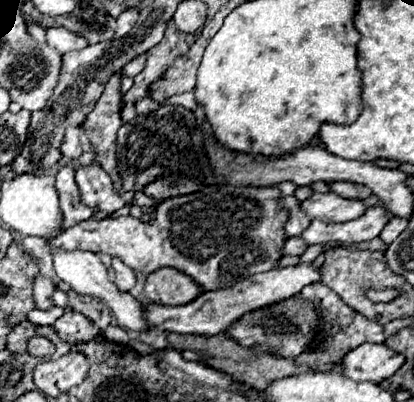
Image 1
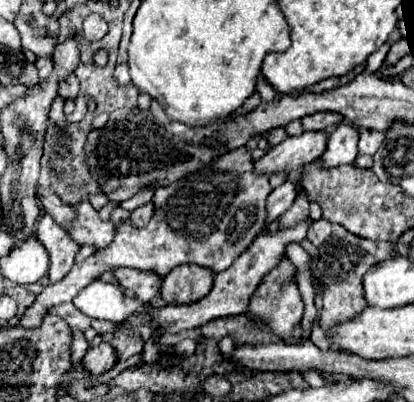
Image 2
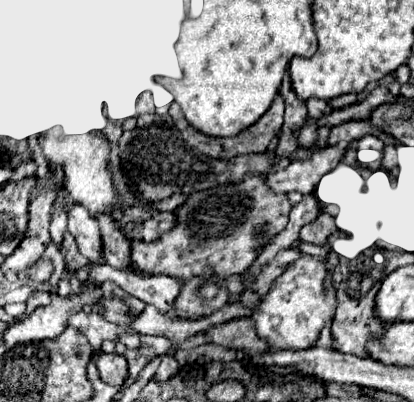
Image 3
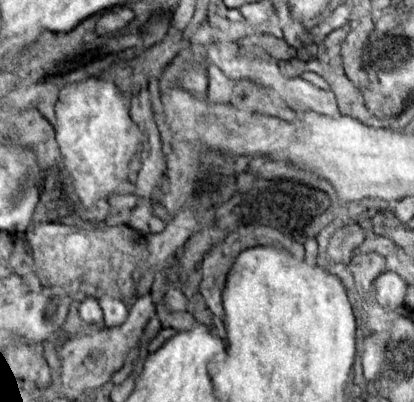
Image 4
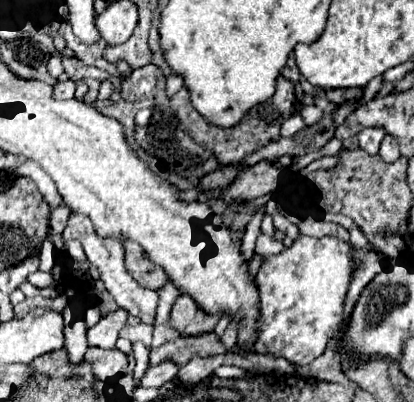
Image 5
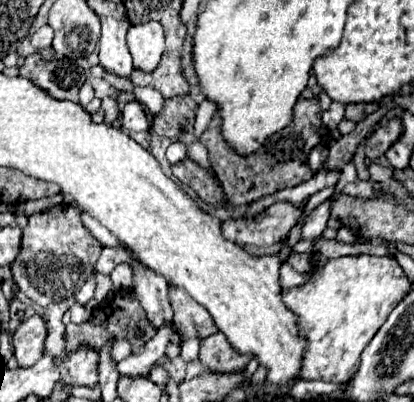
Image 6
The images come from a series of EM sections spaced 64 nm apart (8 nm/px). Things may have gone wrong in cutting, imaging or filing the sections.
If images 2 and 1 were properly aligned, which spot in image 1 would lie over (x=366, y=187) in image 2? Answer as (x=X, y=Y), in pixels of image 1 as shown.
(x=374, y=266)

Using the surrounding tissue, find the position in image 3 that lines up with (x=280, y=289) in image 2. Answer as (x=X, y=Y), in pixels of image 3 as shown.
(x=299, y=294)

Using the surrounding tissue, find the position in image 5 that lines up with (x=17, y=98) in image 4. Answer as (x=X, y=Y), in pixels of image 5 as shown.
(x=352, y=381)

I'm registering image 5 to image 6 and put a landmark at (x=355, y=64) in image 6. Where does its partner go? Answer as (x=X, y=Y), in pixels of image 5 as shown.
(x=339, y=46)

